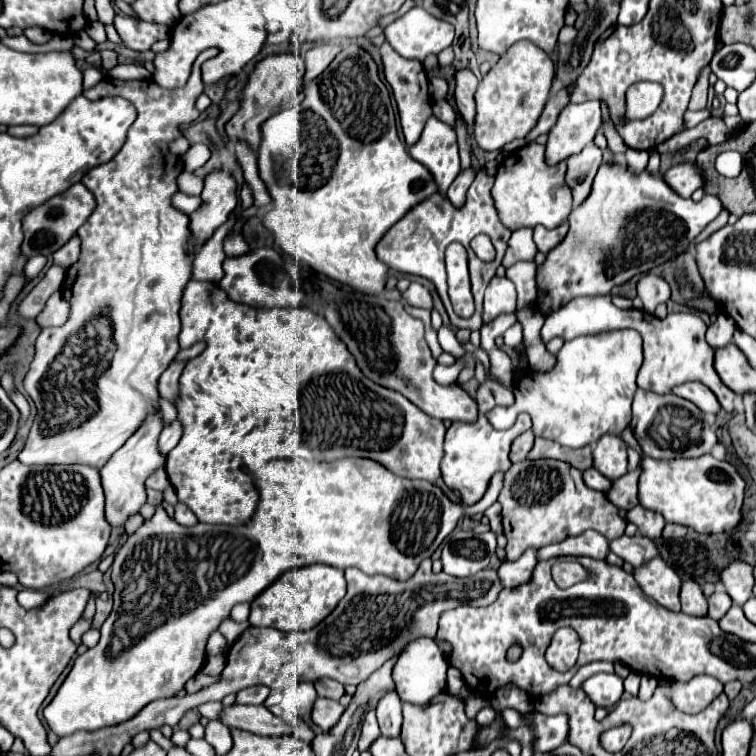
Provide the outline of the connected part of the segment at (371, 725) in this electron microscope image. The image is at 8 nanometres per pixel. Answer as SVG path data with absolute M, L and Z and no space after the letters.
M370 710L366 714L366 720L364 720L364 726L362 726L362 736L360 736L360 744L358 744L358 750L368 750L370 744L380 736L380 730L378 730L378 722L376 722L376 714L374 710Z

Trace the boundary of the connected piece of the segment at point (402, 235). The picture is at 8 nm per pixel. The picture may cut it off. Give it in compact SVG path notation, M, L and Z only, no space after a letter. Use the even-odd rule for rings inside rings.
M480 170L480 172L476 174L476 178L474 178L470 190L468 190L468 198L466 198L466 204L464 204L462 208L454 208L448 198L442 198L440 194L434 194L432 198L426 198L424 202L420 202L420 204L416 204L412 210L408 210L410 214L404 214L404 218L400 218L400 222L396 222L396 224L384 234L384 238L376 244L376 256L378 256L390 270L396 270L396 272L402 272L402 274L414 274L414 276L428 278L428 280L436 286L440 298L442 298L442 302L444 302L444 306L446 306L450 324L452 324L454 328L480 330L480 326L482 326L480 310L482 310L484 288L488 286L492 274L496 274L496 268L502 264L502 258L504 258L504 252L506 252L506 246L508 246L508 238L510 238L510 234L512 234L512 232L500 222L500 218L498 218L498 212L496 212L496 206L494 206L494 202L492 202L492 194L490 194L492 184L494 184L494 178L492 178L492 176L486 176L486 172ZM478 234L488 234L488 236L490 236L490 240L492 240L492 244L494 244L494 248L496 248L496 258L494 258L492 262L482 262L480 258L476 258L474 250L470 248L470 240L472 240L474 236L478 236ZM450 242L460 242L462 246L466 246L466 250L468 250L468 254L470 254L470 278L472 278L472 294L474 294L474 302L476 302L476 312L474 312L474 316L470 316L470 318L458 318L458 316L452 312L452 306L450 306L450 300L448 300L448 292L446 292L446 288L448 288L448 286L446 286L446 268L444 268L444 250L446 250L446 246L448 246Z

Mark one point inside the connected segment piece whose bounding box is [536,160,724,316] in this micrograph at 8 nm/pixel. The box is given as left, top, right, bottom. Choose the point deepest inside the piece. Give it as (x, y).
(630, 223)

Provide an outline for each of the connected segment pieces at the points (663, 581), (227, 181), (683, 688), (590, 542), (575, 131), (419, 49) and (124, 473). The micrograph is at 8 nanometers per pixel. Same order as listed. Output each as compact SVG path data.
M660 556L634 568L632 574L646 596L672 612L680 612L680 578Z
M212 172L204 180L200 208L190 214L190 250L202 248L236 208L236 182L226 172Z
M694 676L690 682L674 682L674 680L658 680L660 686L668 684L672 704L686 712L686 714L698 714L704 710L720 692L722 682L712 676Z
M586 530L580 536L572 536L572 538L566 538L564 542L540 548L538 562L554 556L590 556L590 558L604 560L608 552L610 552L608 540L596 530Z
M598 100L566 104L558 114L554 128L548 132L544 160L554 166L558 162L568 160L572 154L578 154L594 140L600 126L602 112Z
M410 8L384 28L386 42L404 58L424 60L428 54L438 54L454 40L452 24L434 18L424 8Z
M162 412L150 414L142 426L126 440L126 444L112 454L112 458L102 466L102 488L106 494L106 518L112 526L124 526L126 518L136 514L142 504L146 504L146 490L144 480L150 476L152 470L164 466L164 458L158 452L158 436L164 428Z

